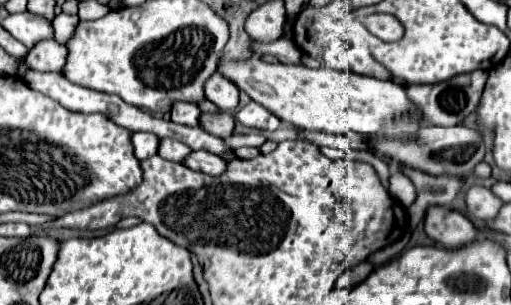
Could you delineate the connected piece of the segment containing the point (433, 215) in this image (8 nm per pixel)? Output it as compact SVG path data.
M429 207L425 233L447 249L459 249L479 237L477 227L459 211L449 207Z

